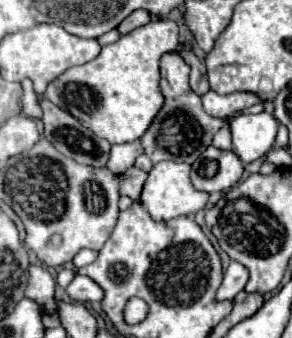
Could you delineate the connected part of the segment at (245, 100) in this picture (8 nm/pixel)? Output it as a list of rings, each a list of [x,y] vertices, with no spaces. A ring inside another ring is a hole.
[[[206,92],[202,96],[202,104],[204,104],[204,110],[214,116],[214,118],[228,118],[232,116],[234,112],[238,110],[244,110],[244,108],[250,108],[254,104],[258,104],[260,98],[250,94],[250,92],[234,92],[234,94],[226,94],[226,96],[220,96],[216,92]]]

